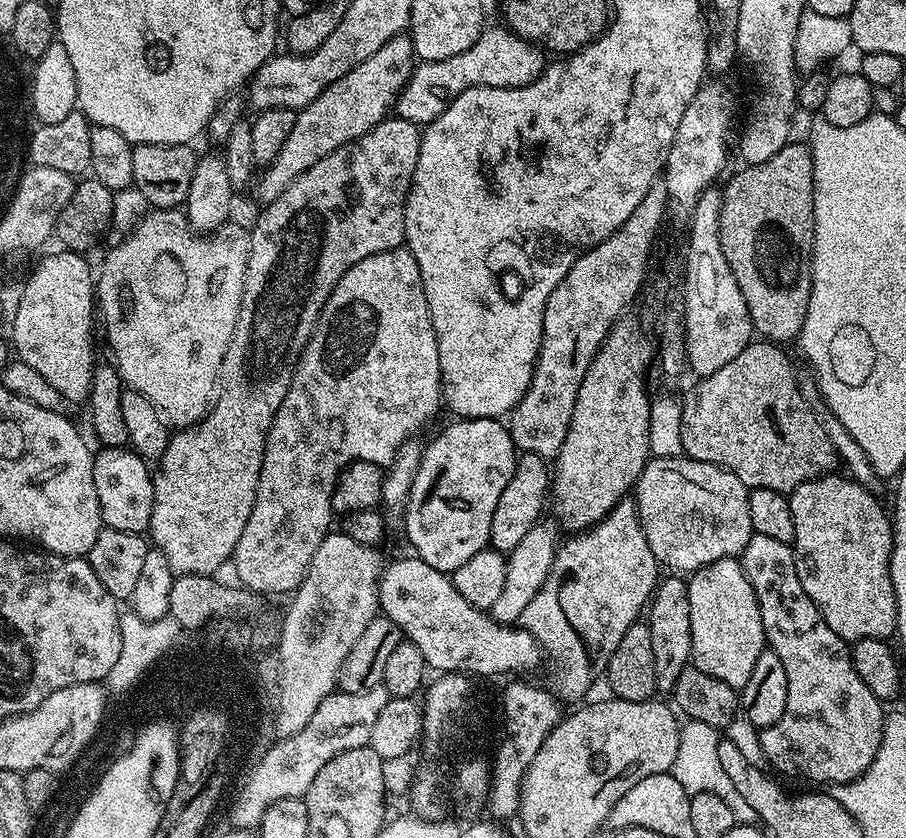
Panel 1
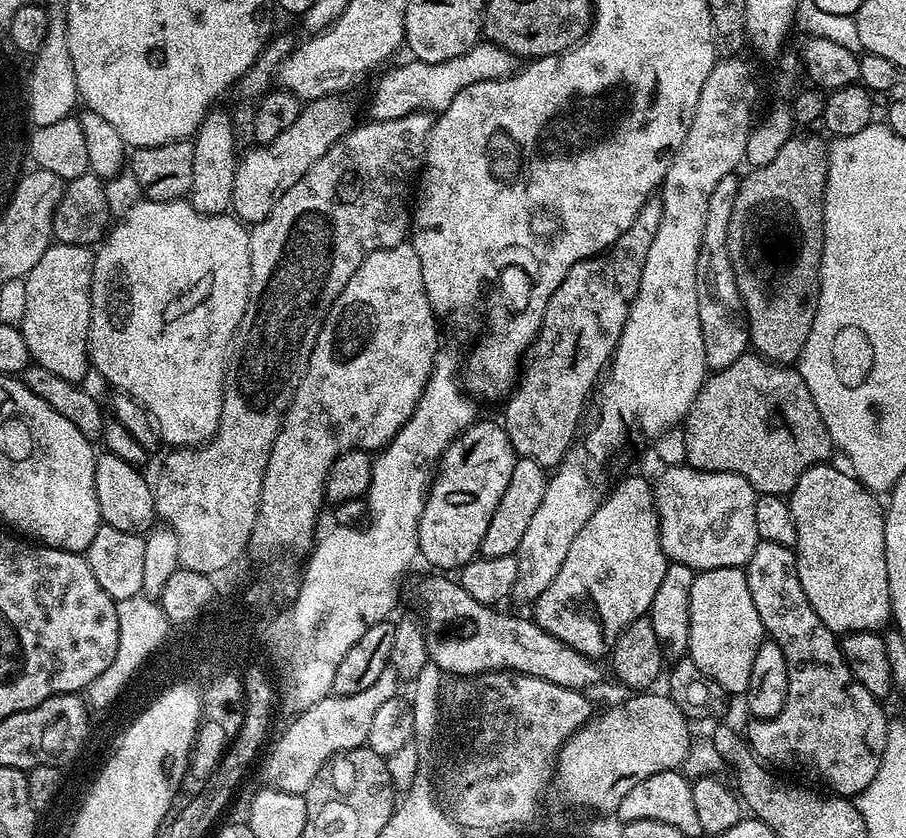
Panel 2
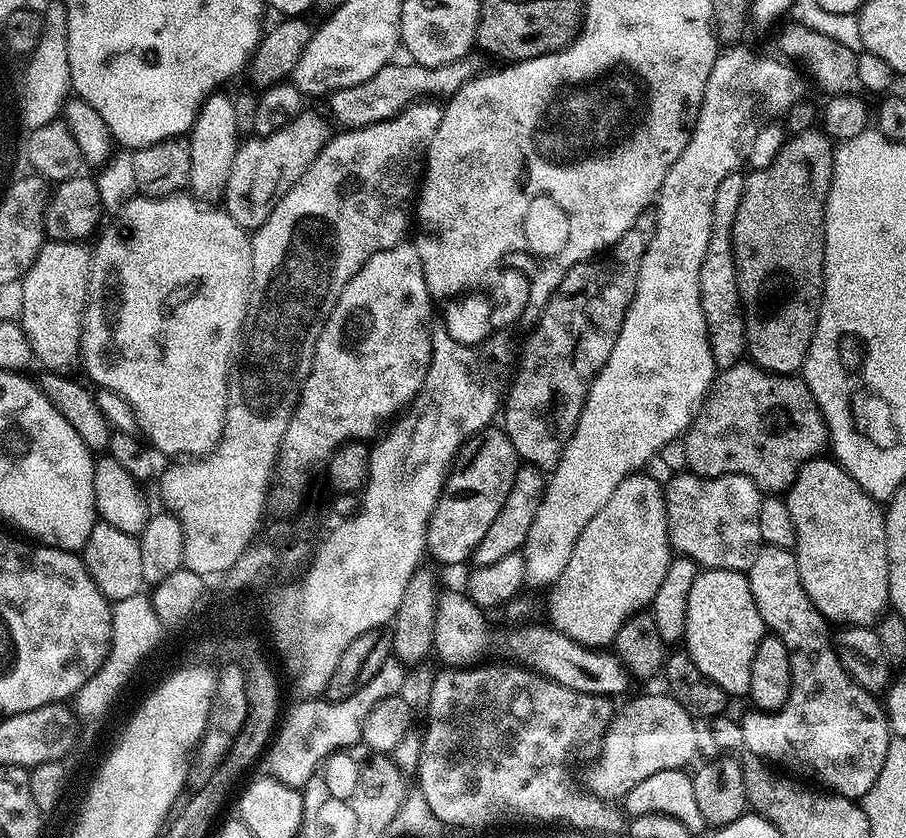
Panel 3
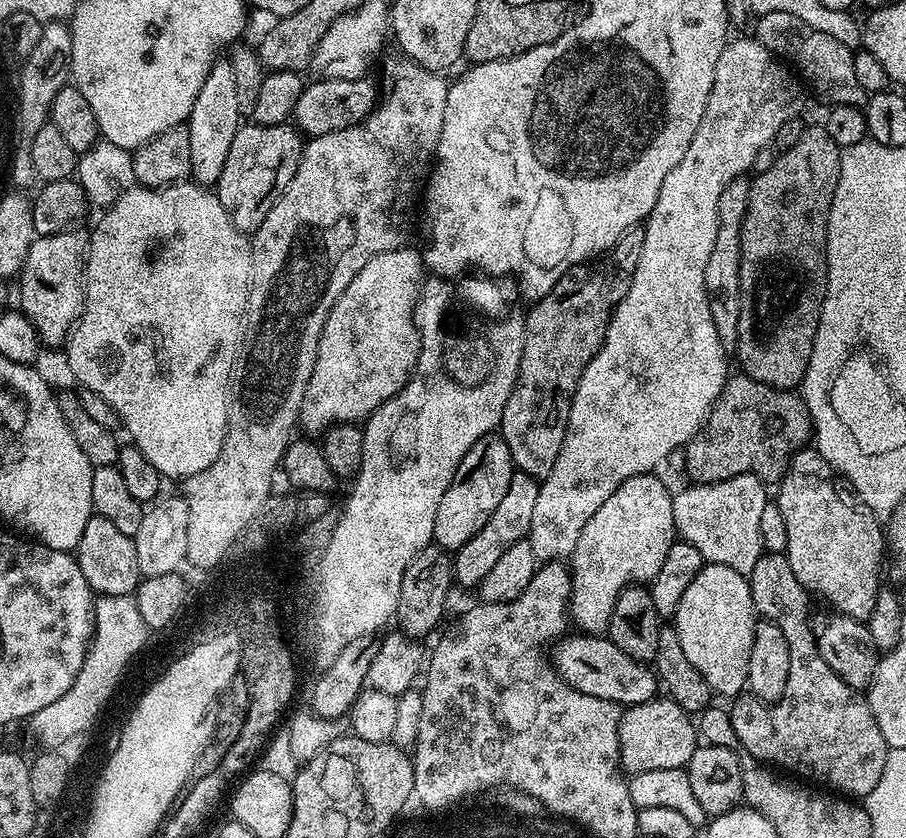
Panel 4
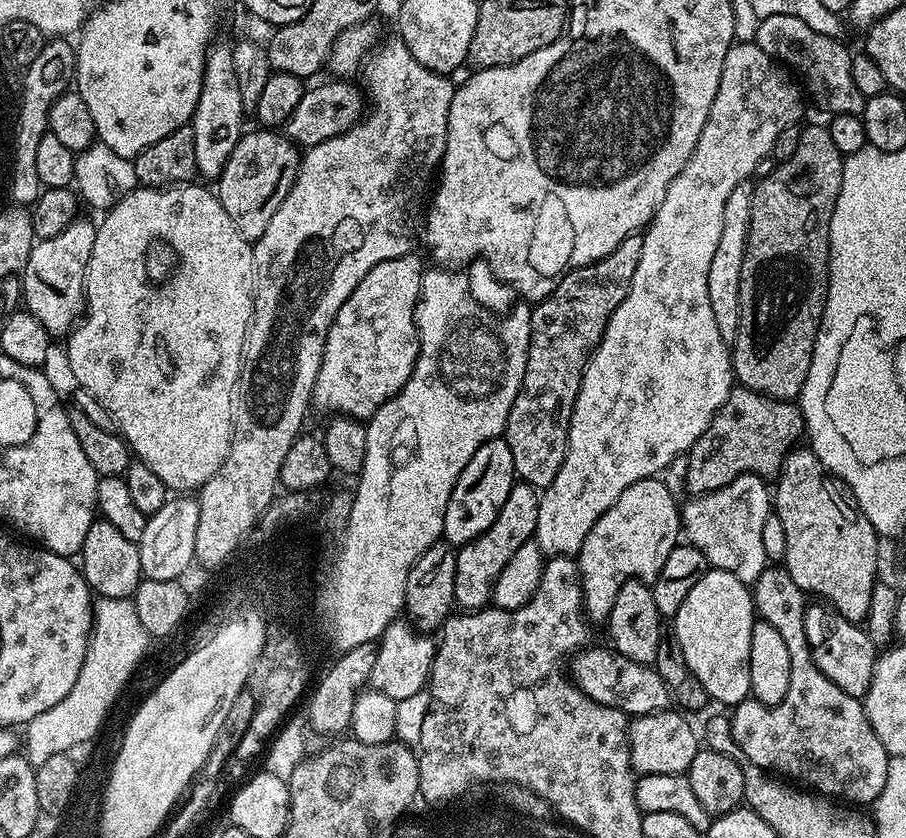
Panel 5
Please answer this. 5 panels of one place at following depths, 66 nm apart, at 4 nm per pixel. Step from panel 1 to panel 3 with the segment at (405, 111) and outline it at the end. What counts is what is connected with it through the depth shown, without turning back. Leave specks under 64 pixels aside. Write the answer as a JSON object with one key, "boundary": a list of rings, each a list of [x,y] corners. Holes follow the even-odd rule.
{"boundary":[[[467,59],[459,60],[446,66],[434,66],[427,68],[421,64],[403,62],[396,64],[390,62],[374,74],[366,82],[358,82],[358,86],[349,88],[337,88],[335,92],[328,93],[326,103],[328,103],[328,112],[332,115],[332,120],[344,130],[353,128],[365,128],[371,124],[377,124],[383,120],[388,120],[396,116],[404,107],[407,107],[412,101],[420,98],[447,98],[453,96],[464,83],[473,75],[474,69],[468,65]]]}

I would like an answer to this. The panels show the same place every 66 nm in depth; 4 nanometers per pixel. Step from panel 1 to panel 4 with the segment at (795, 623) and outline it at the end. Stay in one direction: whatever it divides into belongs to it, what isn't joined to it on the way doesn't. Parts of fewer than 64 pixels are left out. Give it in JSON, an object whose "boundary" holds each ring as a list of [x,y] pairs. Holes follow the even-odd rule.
{"boundary":[[[778,552],[761,554],[748,576],[748,585],[757,613],[778,626],[778,630],[782,630],[786,637],[786,646],[790,650],[790,678],[786,678],[786,690],[782,699],[767,706],[756,706],[760,708],[731,709],[732,725],[734,734],[738,734],[739,747],[761,764],[775,766],[777,769],[785,768],[786,771],[793,772],[788,773],[793,777],[811,782],[821,789],[831,790],[845,798],[867,798],[874,786],[878,786],[878,778],[882,778],[882,766],[886,766],[890,749],[882,738],[882,730],[878,730],[878,722],[867,699],[857,689],[842,682],[840,675],[826,666],[826,658],[818,654],[810,612],[808,616],[809,592],[804,589],[802,582],[798,582],[798,578],[794,578],[794,570],[790,570],[787,555]]]}

